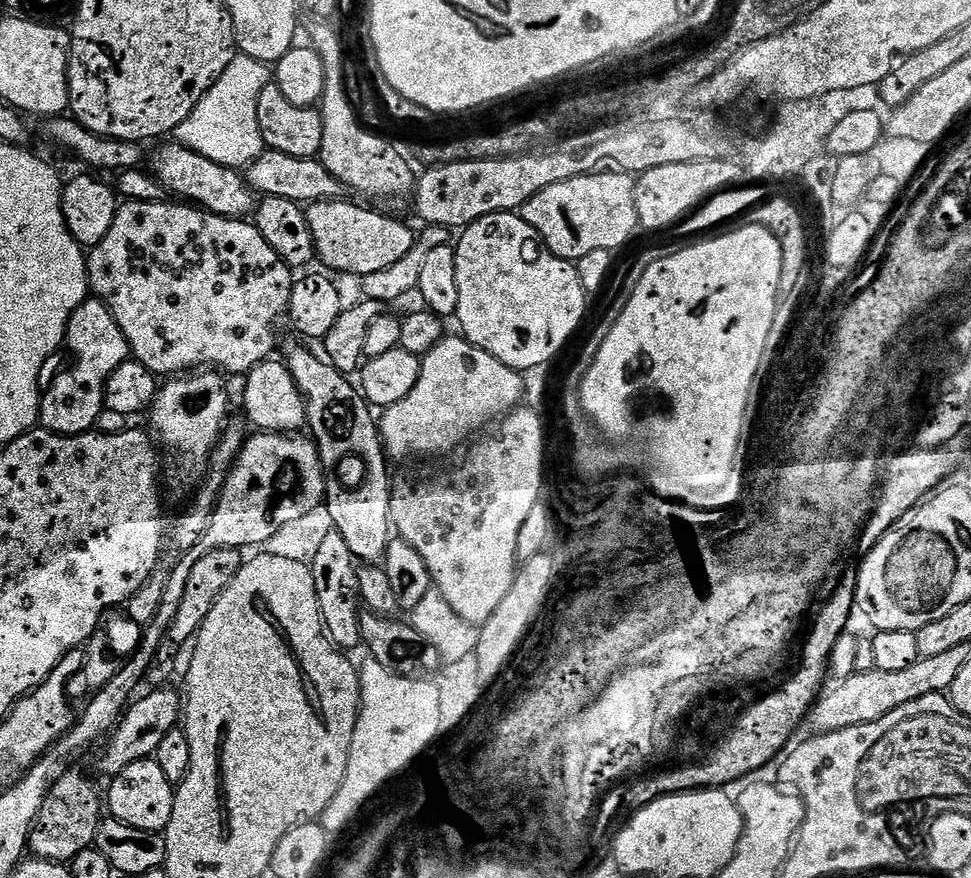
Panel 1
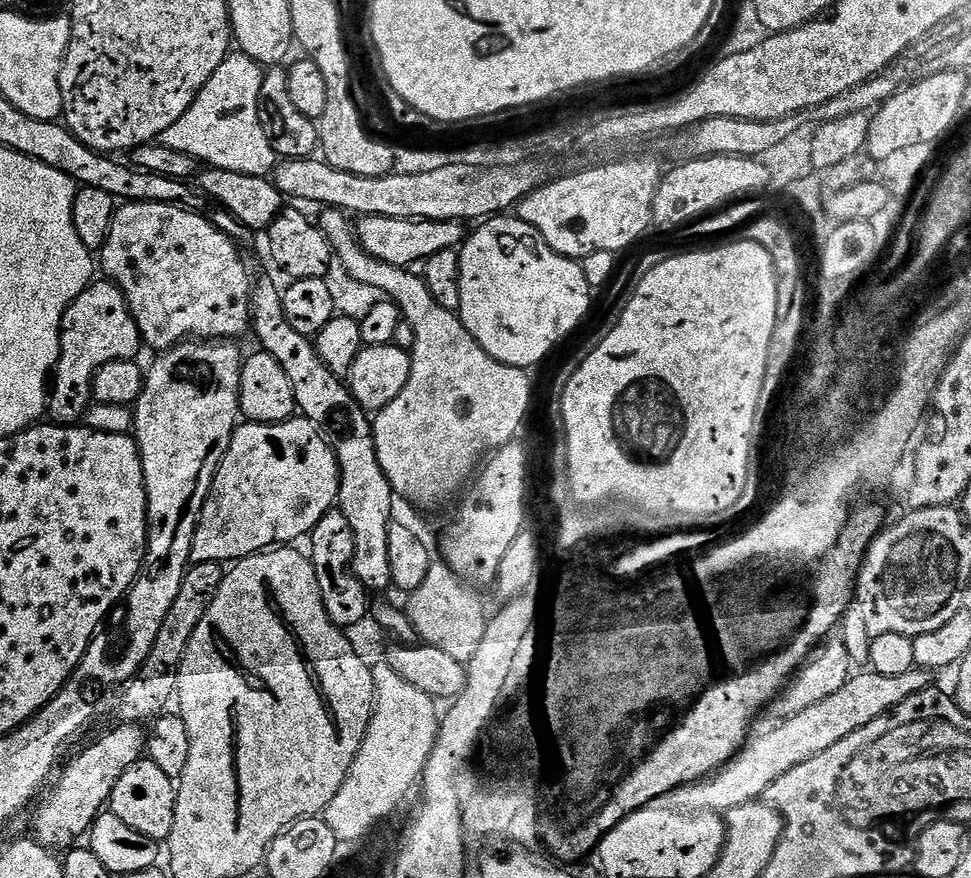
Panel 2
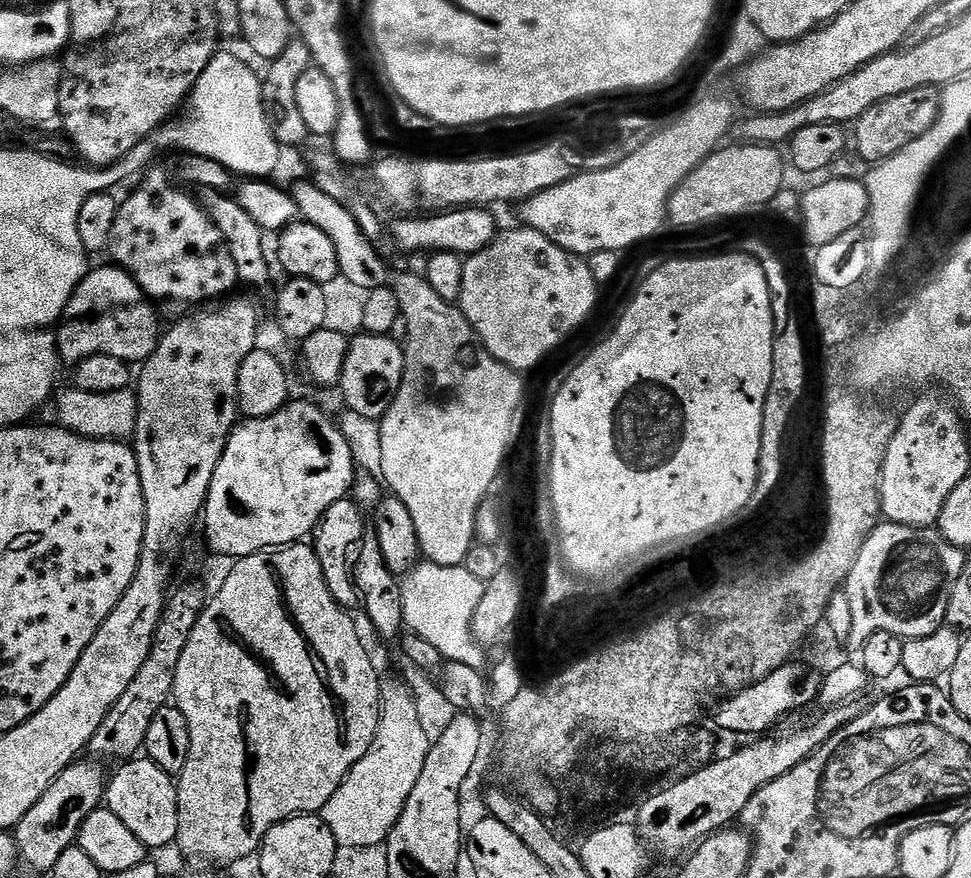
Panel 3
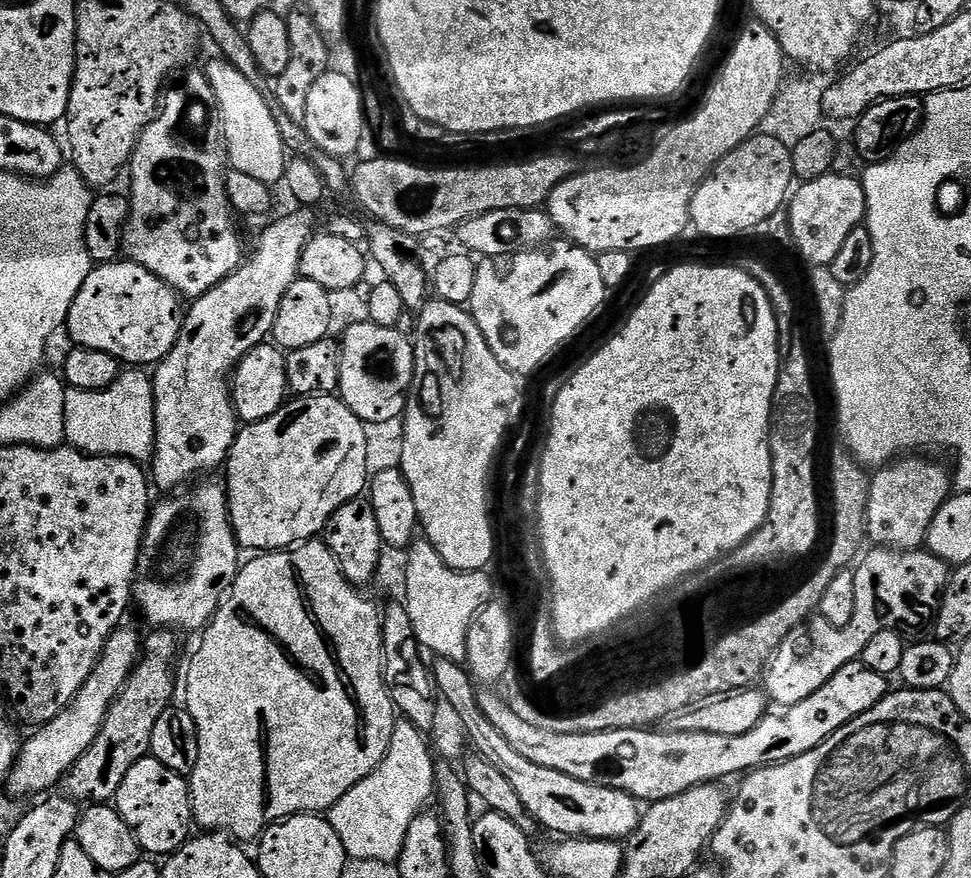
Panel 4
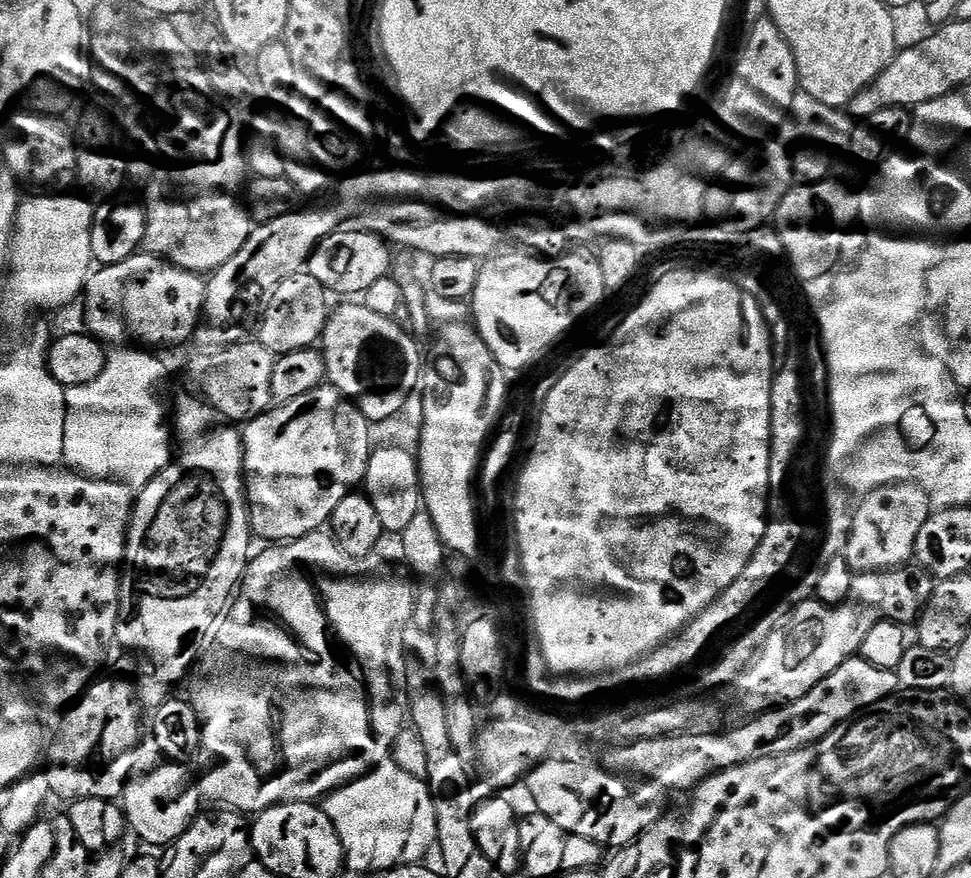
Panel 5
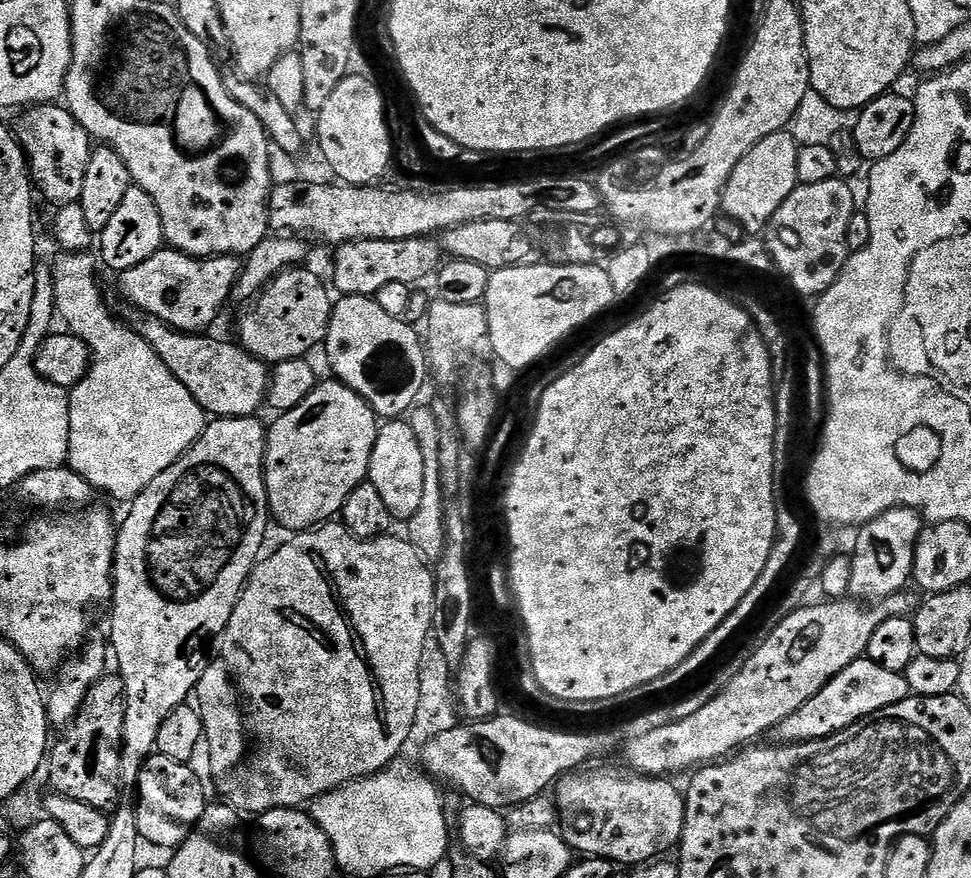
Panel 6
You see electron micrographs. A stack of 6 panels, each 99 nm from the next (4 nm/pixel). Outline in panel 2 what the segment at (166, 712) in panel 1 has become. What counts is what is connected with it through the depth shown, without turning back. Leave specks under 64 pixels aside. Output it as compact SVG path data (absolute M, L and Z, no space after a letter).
M127 722L117 723L117 728L100 736L89 748L74 757L68 765L63 765L64 773L56 785L51 785L52 793L43 797L44 805L36 812L35 839L45 848L68 850L77 843L80 835L87 833L96 817L105 811L111 801L114 786L118 786L118 778L130 770L139 760L146 756L146 732L140 724Z

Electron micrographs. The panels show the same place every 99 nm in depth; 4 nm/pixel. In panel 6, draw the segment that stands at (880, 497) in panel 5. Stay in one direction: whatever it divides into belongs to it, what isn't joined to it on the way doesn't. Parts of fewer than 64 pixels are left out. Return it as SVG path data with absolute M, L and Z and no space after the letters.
M891 508L855 533L856 549L850 552L852 577L847 591L860 602L879 602L903 593L912 580L916 543L922 531L922 517L914 508Z

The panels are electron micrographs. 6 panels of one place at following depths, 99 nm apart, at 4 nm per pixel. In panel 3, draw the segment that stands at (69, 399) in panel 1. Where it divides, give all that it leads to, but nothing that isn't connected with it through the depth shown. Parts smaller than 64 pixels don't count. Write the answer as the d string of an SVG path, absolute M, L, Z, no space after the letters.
M119 266L111 267L93 267L70 298L64 319L58 325L58 356L63 363L65 360L71 366L78 366L88 356L106 354L110 358L122 358L126 363L136 366L156 353L162 335L160 320L156 317L157 305L144 295L130 272L125 272Z

